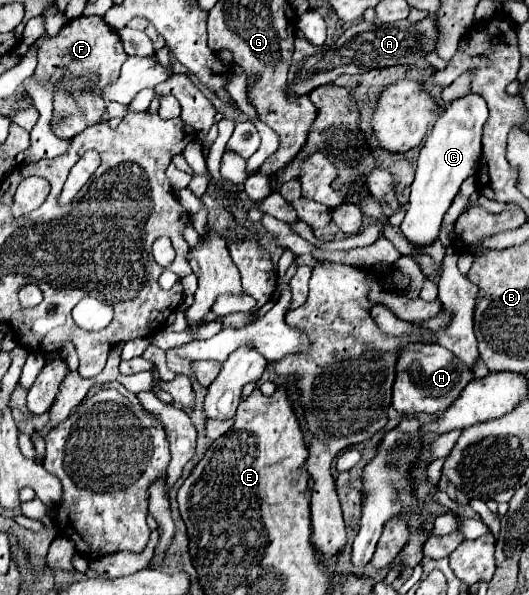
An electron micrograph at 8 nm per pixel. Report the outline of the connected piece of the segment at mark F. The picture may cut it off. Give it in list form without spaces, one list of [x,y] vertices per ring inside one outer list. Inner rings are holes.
[[[77,17],[65,23],[57,37],[41,37],[39,45],[39,63],[35,69],[35,77],[47,79],[57,67],[69,67],[67,75],[75,75],[75,71],[99,71],[99,83],[95,85],[95,93],[103,83],[109,83],[119,75],[119,67],[127,59],[121,39],[117,33],[101,19],[101,17]]]

